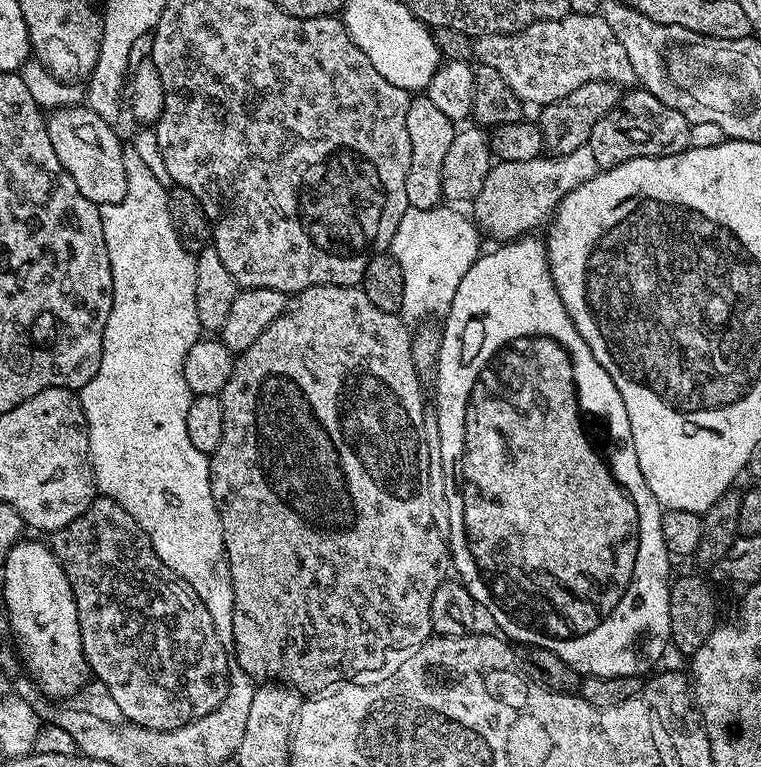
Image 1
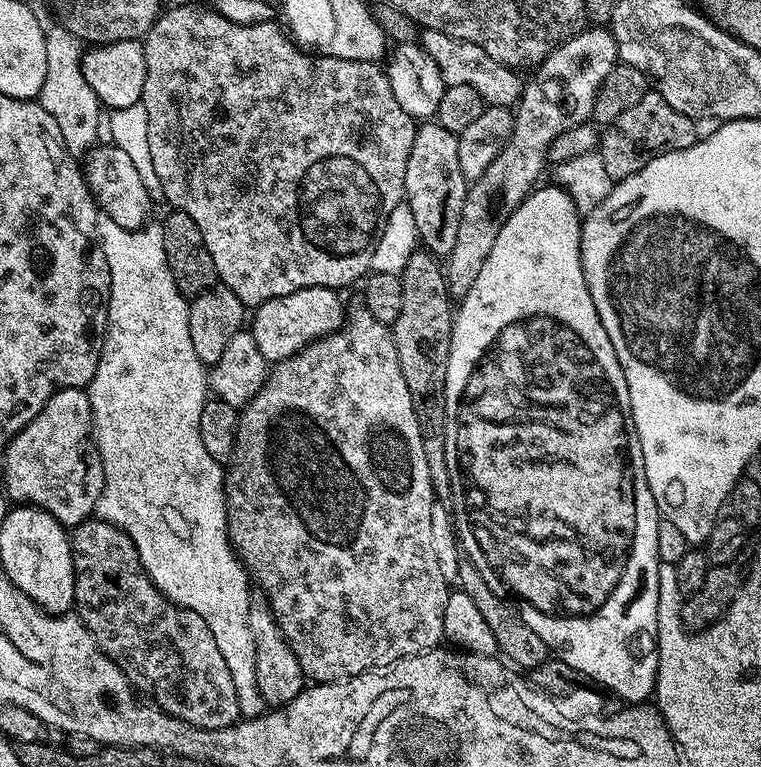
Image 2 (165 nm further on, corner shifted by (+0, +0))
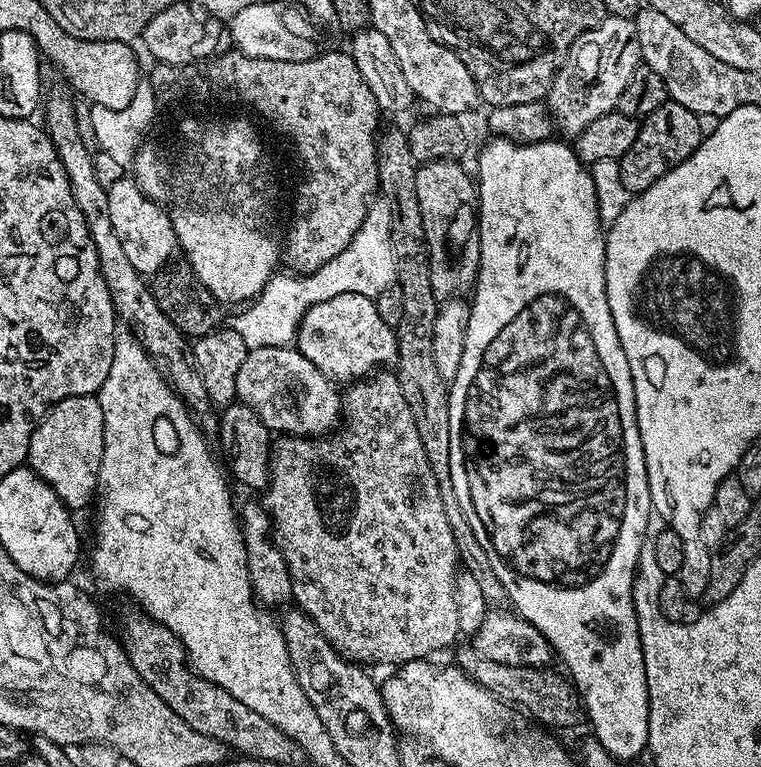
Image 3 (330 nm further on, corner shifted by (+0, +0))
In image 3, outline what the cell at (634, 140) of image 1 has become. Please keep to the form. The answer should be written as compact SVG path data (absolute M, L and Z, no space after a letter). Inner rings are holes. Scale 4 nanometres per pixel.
M671 98L665 100L662 106L658 106L658 110L643 117L638 138L634 138L634 146L630 146L630 150L626 150L626 154L619 161L622 182L626 185L628 193L644 192L650 186L654 186L658 178L662 178L674 166L690 158L690 154L694 154L700 142L696 113L686 110L686 106L676 103Z

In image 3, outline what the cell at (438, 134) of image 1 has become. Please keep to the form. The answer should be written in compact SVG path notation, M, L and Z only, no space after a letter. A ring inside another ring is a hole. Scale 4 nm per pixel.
M434 160L421 163L416 169L418 206L422 210L422 226L426 230L430 286L437 301L454 300L473 291L480 272L480 226L478 223L478 184L468 177L466 169L456 160Z

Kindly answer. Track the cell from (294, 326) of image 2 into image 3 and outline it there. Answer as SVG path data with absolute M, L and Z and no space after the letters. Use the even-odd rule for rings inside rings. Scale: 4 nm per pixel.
M334 294L334 298L310 306L296 332L294 344L333 382L362 380L373 370L387 369L396 362L396 333L382 322L375 299L362 294Z

